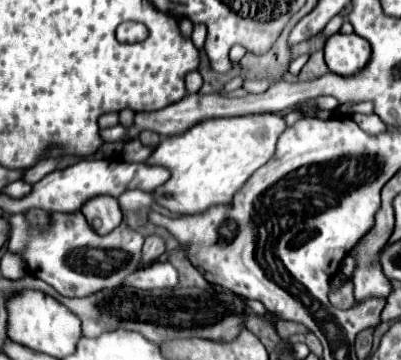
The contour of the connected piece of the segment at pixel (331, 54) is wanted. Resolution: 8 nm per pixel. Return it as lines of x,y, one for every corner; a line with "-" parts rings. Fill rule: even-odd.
335,33
325,43
325,63
329,71
349,77
367,67
371,59
371,45
359,35

